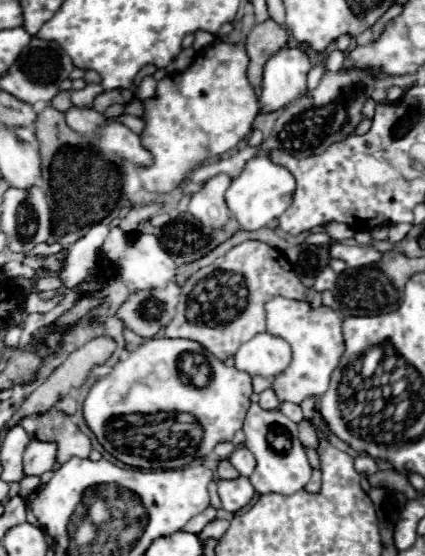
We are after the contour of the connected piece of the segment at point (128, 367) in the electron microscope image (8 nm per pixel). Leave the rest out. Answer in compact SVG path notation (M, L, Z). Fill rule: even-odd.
M167 337L147 339L135 351L131 351L127 359L117 361L111 375L99 379L91 387L83 405L85 423L105 451L121 463L139 469L177 469L195 459L203 459L217 443L231 441L241 429L245 413L251 405L251 375L235 367L227 367L215 355L209 355L213 369L209 385L203 389L185 385L181 383L177 369L177 359L185 351L199 351L207 355L203 345L197 341ZM157 411L185 411L193 417L189 417L193 423L179 423L177 419L171 419L171 425L147 425L147 413L157 415Z

